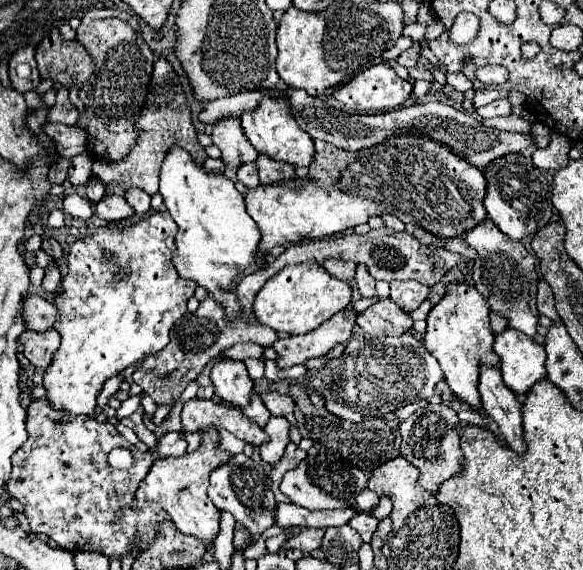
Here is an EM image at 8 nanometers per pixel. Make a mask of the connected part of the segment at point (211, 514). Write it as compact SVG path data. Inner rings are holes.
M206 428L200 434L202 434L202 442L200 442L198 450L188 452L180 458L166 456L166 458L156 460L152 464L150 472L140 482L140 486L136 490L136 498L138 500L156 500L170 514L174 526L180 532L192 534L204 542L212 542L220 528L218 526L220 512L208 498L208 476L210 476L210 470L228 462L230 456L226 452L216 450L216 440L218 440L216 428Z

